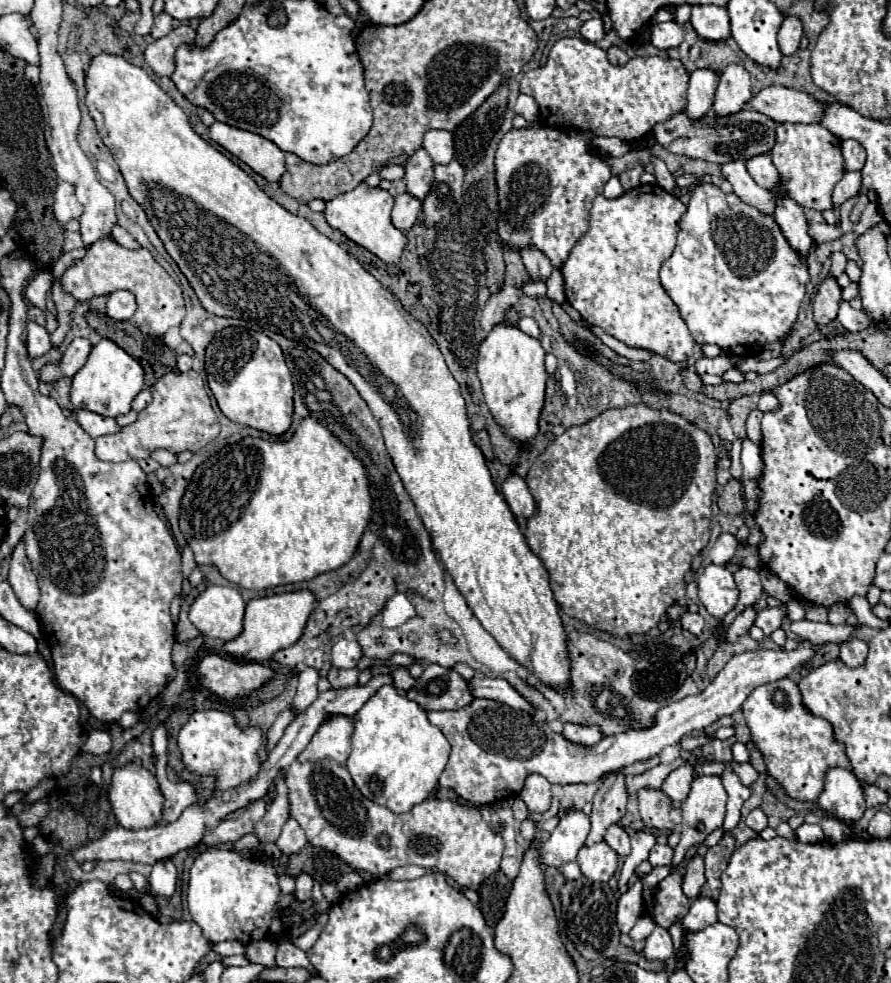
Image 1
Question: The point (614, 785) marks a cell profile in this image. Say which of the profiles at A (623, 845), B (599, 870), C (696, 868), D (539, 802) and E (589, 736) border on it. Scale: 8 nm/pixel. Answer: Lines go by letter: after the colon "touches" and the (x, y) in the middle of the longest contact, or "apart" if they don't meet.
A: touches (609, 826)
B: touches (593, 844)
C: apart
D: apart
E: apart

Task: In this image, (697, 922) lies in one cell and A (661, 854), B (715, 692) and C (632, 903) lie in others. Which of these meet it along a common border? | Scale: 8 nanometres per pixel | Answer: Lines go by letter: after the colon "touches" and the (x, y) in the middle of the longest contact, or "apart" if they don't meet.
A: apart
B: apart
C: apart

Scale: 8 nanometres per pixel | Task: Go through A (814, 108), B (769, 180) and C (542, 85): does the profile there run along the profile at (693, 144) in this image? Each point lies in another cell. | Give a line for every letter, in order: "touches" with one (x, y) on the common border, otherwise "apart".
A: touches (762, 114)
B: touches (757, 155)
C: touches (665, 120)

